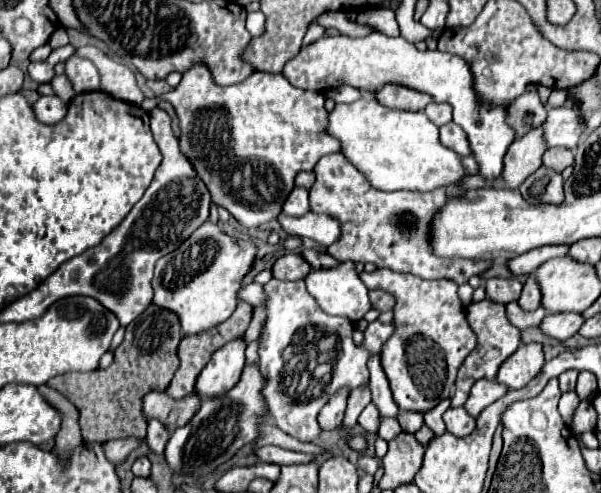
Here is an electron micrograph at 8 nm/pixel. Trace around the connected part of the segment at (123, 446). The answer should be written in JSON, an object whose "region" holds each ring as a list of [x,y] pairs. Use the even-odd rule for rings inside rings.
{"region":[[[119,439],[119,441],[109,441],[109,443],[105,443],[105,457],[117,467],[117,465],[121,465],[125,459],[127,459],[127,455],[133,451],[133,447],[139,447],[141,445],[141,441],[137,441],[137,439]]]}

